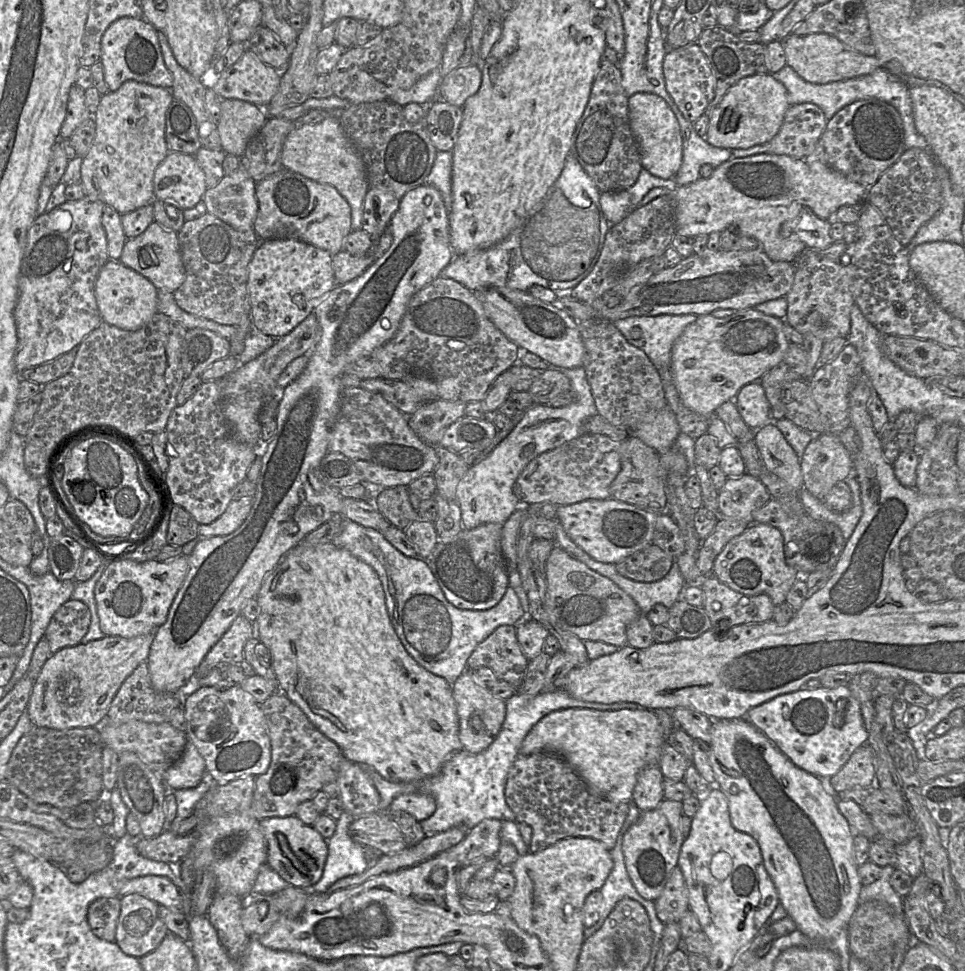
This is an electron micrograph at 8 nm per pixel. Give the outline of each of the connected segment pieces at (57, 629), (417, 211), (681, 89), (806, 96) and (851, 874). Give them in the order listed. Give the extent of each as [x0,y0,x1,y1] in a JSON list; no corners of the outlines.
[[44,599,91,653],[147,184,454,695],[663,42,716,123],[770,64,929,150],[709,718,863,940]]

